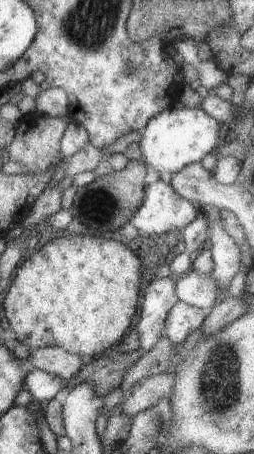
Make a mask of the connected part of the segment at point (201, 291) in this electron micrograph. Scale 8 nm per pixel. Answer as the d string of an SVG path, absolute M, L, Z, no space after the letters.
M187 270L183 277L175 281L175 295L187 305L209 311L214 306L217 283L209 275L201 275L195 270Z

